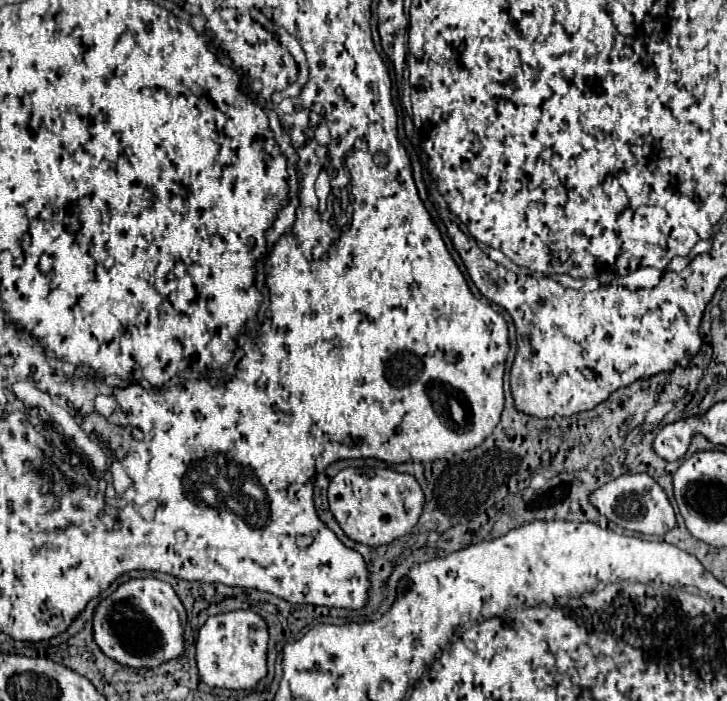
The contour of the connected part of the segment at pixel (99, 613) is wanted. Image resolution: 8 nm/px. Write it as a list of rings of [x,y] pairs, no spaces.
[[[154,577],[130,579],[96,607],[94,641],[104,655],[120,665],[158,667],[184,653],[184,625],[186,609],[168,583]]]

